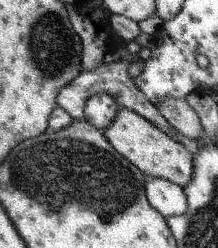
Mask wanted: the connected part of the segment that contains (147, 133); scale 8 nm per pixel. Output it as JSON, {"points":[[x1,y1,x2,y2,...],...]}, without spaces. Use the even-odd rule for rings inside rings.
{"points":[[119,108,114,119,103,129,102,135,116,150,116,153,128,160,147,178,162,178,174,182,180,187,189,182,191,175,189,151,180,142,175,142,136,112]]}

